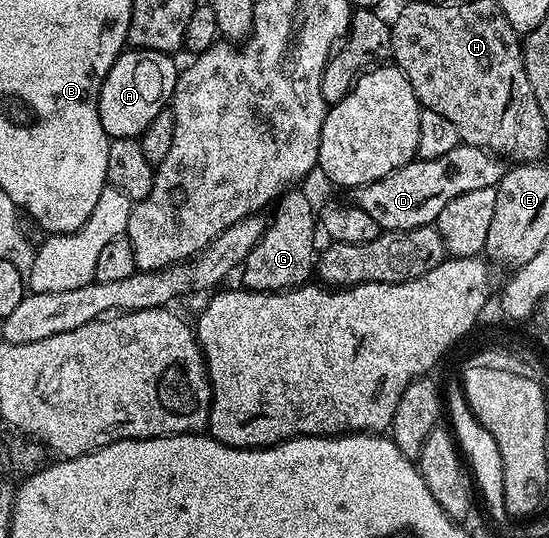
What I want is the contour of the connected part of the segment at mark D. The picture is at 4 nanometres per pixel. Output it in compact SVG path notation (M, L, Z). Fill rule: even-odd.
M460 143L455 150L443 154L443 158L414 158L399 170L362 188L352 189L351 196L383 230L406 232L412 228L427 228L439 218L439 210L443 210L451 198L459 198L459 194L467 194L467 190L496 188L503 175L500 163L502 161L489 149Z

